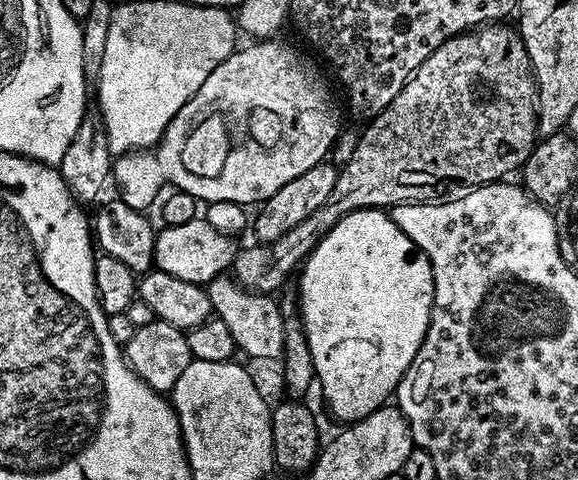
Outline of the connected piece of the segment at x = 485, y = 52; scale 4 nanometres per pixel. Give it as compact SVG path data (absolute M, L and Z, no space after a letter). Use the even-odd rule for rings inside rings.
M483 24L465 34L458 34L455 38L449 38L444 44L440 44L440 48L436 48L436 52L432 52L432 56L428 56L428 60L424 60L424 64L420 64L420 68L416 68L416 72L406 81L404 88L396 96L396 100L392 100L392 104L388 104L388 108L380 111L375 118L369 119L367 126L370 127L359 136L358 143L355 144L354 151L350 154L350 159L344 164L341 163L338 179L336 180L336 188L332 188L332 196L328 196L326 203L316 212L312 212L312 216L308 216L308 220L304 220L304 224L296 224L296 228L292 228L292 232L286 232L284 236L280 236L280 240L275 242L258 242L253 244L254 246L248 247L247 250L246 247L239 249L232 267L234 281L239 282L241 286L246 287L248 290L255 290L257 294L273 295L275 293L274 290L280 289L289 280L290 273L292 273L292 278L295 271L301 267L306 260L306 255L310 253L318 239L323 238L343 216L351 214L353 210L389 208L399 206L402 202L437 202L445 199L447 196L457 195L467 188L486 186L489 182L505 179L507 176L510 176L513 170L514 173L521 171L522 165L528 160L528 156L536 145L536 139L539 137L538 88L522 35L518 33L513 25L502 25L506 24Z

